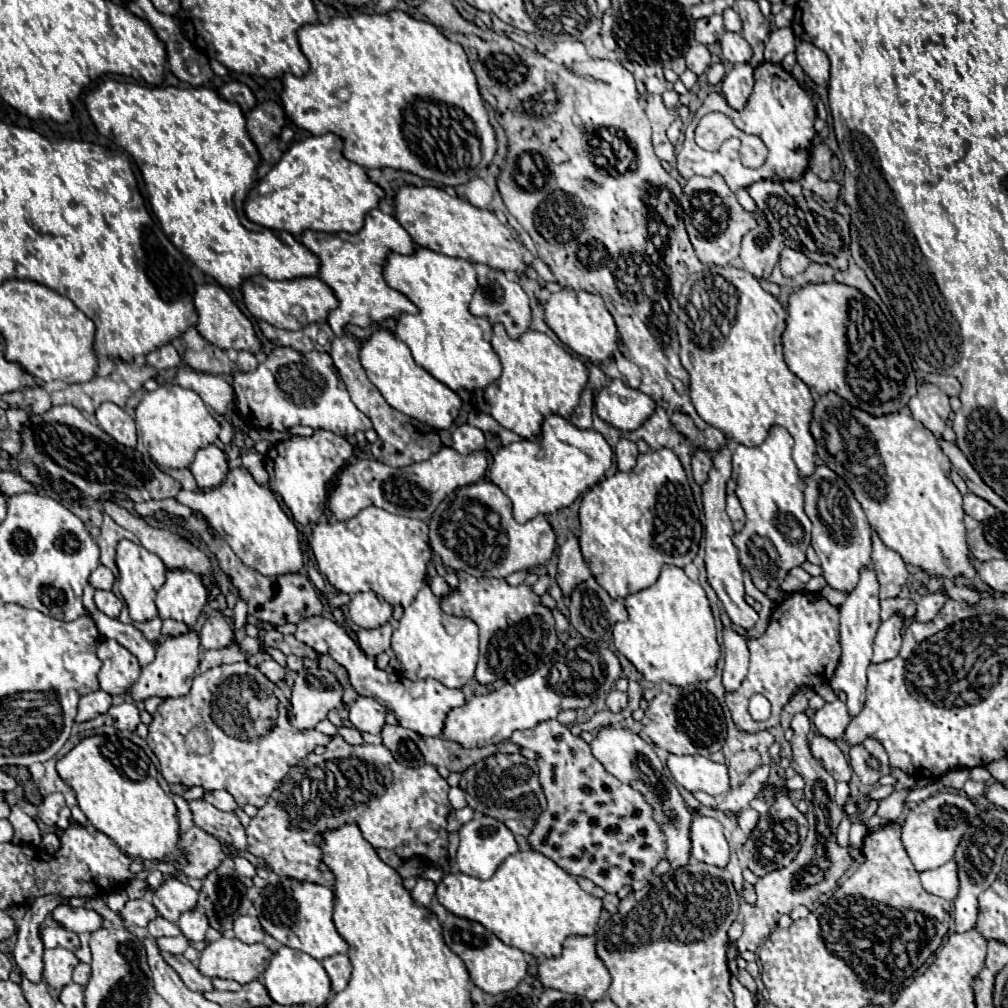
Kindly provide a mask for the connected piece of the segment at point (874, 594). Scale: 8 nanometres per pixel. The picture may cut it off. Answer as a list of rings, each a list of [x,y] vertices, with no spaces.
[[[873,567],[865,569],[861,573],[861,579],[853,593],[847,595],[847,601],[841,605],[841,661],[835,669],[833,679],[829,681],[833,689],[841,689],[847,695],[847,707],[851,715],[857,715],[865,703],[865,685],[867,685],[867,667],[871,665],[873,657],[873,639],[877,633],[877,627],[881,623],[879,619],[879,585],[875,579]]]

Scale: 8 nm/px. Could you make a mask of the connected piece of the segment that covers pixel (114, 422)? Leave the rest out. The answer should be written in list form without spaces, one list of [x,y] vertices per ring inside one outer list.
[[[105,401],[97,407],[95,419],[97,419],[99,427],[107,435],[111,435],[117,443],[121,443],[125,447],[135,447],[137,445],[135,419],[123,407],[119,407],[111,401]]]

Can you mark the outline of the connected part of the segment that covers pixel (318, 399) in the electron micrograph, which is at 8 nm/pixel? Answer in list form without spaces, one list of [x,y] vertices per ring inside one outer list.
[[[277,347],[255,371],[235,375],[233,389],[237,395],[237,409],[249,427],[285,431],[293,425],[309,425],[343,437],[373,427],[371,419],[351,401],[329,353],[299,353],[289,347]]]

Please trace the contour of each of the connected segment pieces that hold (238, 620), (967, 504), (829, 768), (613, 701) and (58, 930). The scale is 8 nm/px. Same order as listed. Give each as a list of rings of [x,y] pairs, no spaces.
[[[237,597],[237,603],[235,603],[235,609],[233,611],[235,611],[235,617],[233,617],[235,627],[237,629],[245,627],[245,621],[247,621],[247,603],[241,597]]]
[[[967,493],[963,497],[963,509],[965,509],[967,515],[971,515],[977,521],[985,521],[985,519],[989,519],[989,517],[993,517],[997,513],[997,509],[991,503],[987,503],[985,499],[981,499],[981,497],[973,495],[973,493]]]
[[[815,735],[809,739],[809,751],[835,781],[851,779],[851,765],[847,763],[845,755],[841,753],[841,749],[837,747],[835,741],[831,741],[823,735]]]
[[[611,691],[609,695],[607,695],[607,707],[613,711],[613,713],[619,713],[621,709],[625,709],[627,707],[627,695],[625,693],[621,693],[621,691]]]
[[[43,927],[41,929],[41,939],[45,947],[65,947],[71,951],[79,949],[79,937],[63,927]]]

